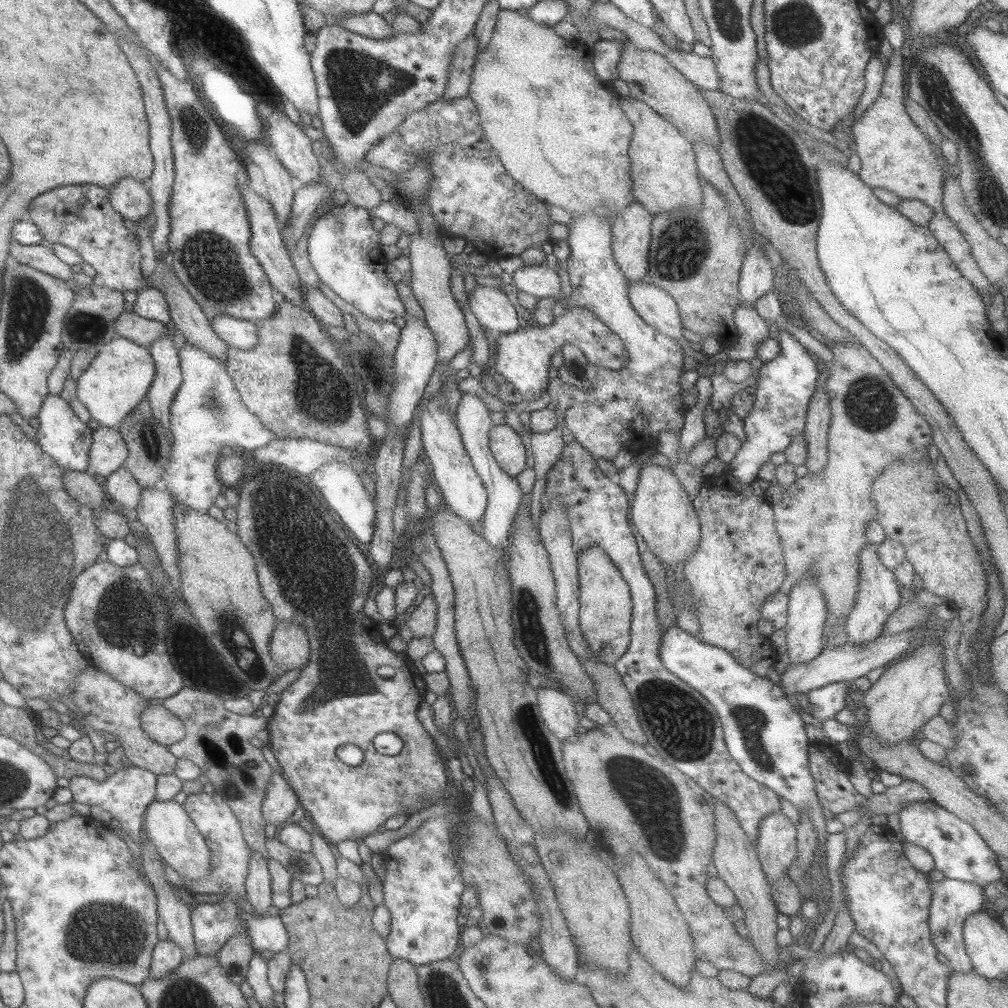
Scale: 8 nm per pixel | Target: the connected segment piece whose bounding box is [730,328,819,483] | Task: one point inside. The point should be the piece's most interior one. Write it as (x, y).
(786, 385)

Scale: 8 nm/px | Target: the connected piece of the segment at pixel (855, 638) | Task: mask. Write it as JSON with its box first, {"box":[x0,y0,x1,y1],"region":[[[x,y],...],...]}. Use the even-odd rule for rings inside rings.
{"box":[846,543,906,644],"region":[[[866,543],[859,550],[859,581],[856,598],[846,620],[846,635],[852,644],[868,644],[868,641],[880,638],[888,615],[906,600],[894,571],[882,564],[876,547],[873,543]]]}

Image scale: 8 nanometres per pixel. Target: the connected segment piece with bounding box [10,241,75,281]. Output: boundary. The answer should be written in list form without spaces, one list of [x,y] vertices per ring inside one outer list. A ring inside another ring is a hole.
[[[13,241],[10,249],[11,260],[26,264],[55,278],[68,281],[74,279],[70,264],[60,259],[54,253],[51,244],[36,244],[26,246]]]

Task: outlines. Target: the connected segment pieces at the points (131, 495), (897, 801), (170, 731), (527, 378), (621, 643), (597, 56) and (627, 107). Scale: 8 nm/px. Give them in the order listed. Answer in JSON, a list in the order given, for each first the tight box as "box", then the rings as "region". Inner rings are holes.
[{"box":[106,466,141,511],"region":[[[123,466],[106,477],[109,500],[124,511],[133,510],[138,506],[141,487],[132,473]]]},{"box":[868,781,931,815],"region":[[[903,781],[900,785],[888,787],[882,794],[874,793],[868,798],[869,811],[889,815],[898,813],[912,802],[930,801],[931,796],[925,788],[912,781]]]},{"box":[140,706,184,746],"region":[[[148,706],[140,713],[140,728],[158,744],[170,746],[184,738],[182,721],[164,706]]]},{"box":[493,306,629,402],"region":[[[574,306],[566,311],[556,311],[553,323],[537,328],[531,325],[519,326],[513,333],[495,334],[498,356],[493,367],[494,372],[502,374],[530,402],[544,394],[542,391],[549,384],[548,369],[550,358],[560,351],[563,344],[574,344],[601,371],[618,372],[629,365],[629,352],[621,338],[608,328],[593,312],[581,306]]]},{"box":[578,545,633,664],"region":[[[598,545],[584,547],[578,554],[580,587],[580,631],[598,661],[614,664],[626,653],[631,641],[633,602],[629,584],[618,567]]]},{"box":[592,40,625,84],"region":[[[598,40],[593,45],[594,58],[592,63],[594,71],[601,81],[610,84],[618,79],[617,64],[625,43],[615,40]]]},{"box":[619,96,704,217],"region":[[[620,96],[619,101],[634,127],[628,159],[632,167],[631,194],[636,201],[642,204],[653,217],[668,210],[678,210],[680,206],[692,206],[694,210],[700,208],[704,198],[692,142],[645,102],[631,96]]]}]

